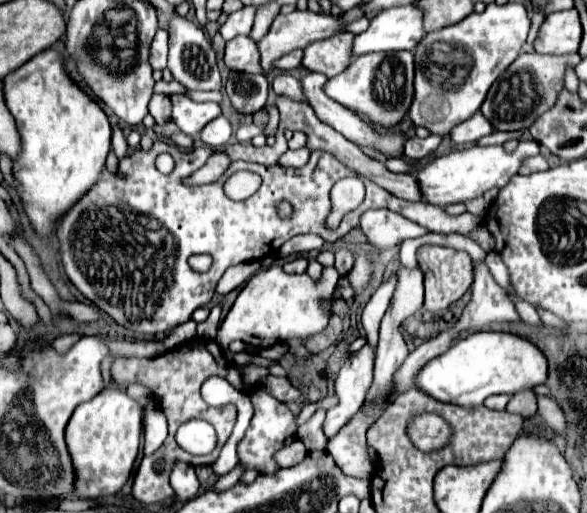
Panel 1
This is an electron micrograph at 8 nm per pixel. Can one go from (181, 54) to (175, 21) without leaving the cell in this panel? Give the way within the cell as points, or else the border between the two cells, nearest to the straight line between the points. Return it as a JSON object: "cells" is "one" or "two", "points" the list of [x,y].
{"cells":"one","points":[[179,39]]}

